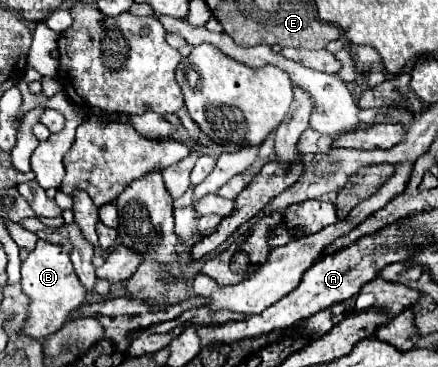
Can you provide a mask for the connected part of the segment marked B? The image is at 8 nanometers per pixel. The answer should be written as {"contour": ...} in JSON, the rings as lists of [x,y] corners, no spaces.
{"contour":[[[37,240],[37,246],[33,252],[29,252],[27,260],[21,266],[21,286],[23,292],[31,298],[29,304],[29,316],[23,326],[23,334],[43,340],[49,334],[55,334],[71,316],[73,310],[77,310],[87,296],[87,290],[81,286],[73,262],[69,258],[71,246],[69,244],[51,244]]]}

